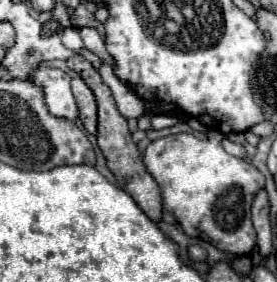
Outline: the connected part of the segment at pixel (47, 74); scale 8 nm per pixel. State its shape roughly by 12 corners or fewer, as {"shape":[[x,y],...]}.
{"shape":[[55,67],[39,71],[45,105],[55,117],[77,119],[71,77]]}

